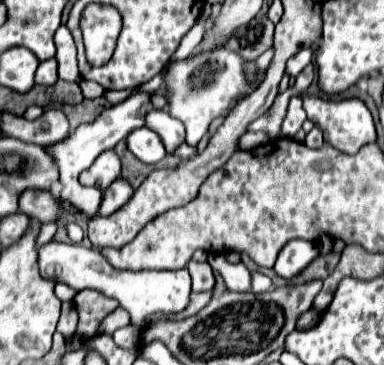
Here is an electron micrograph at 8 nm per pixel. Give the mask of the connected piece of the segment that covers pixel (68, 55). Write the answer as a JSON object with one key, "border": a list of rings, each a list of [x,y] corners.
{"border":[[[60,25],[60,29],[54,35],[56,45],[56,61],[58,61],[58,77],[64,81],[80,81],[78,75],[78,63],[76,63],[76,45],[72,41],[72,35],[66,25]]]}

